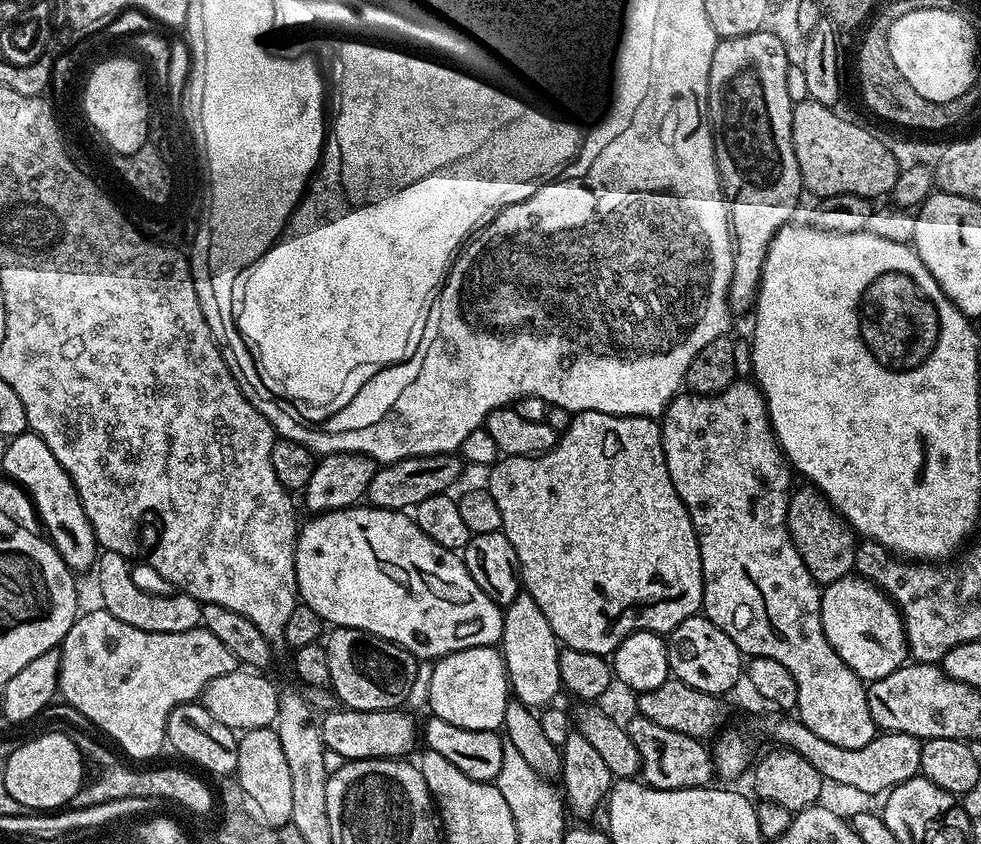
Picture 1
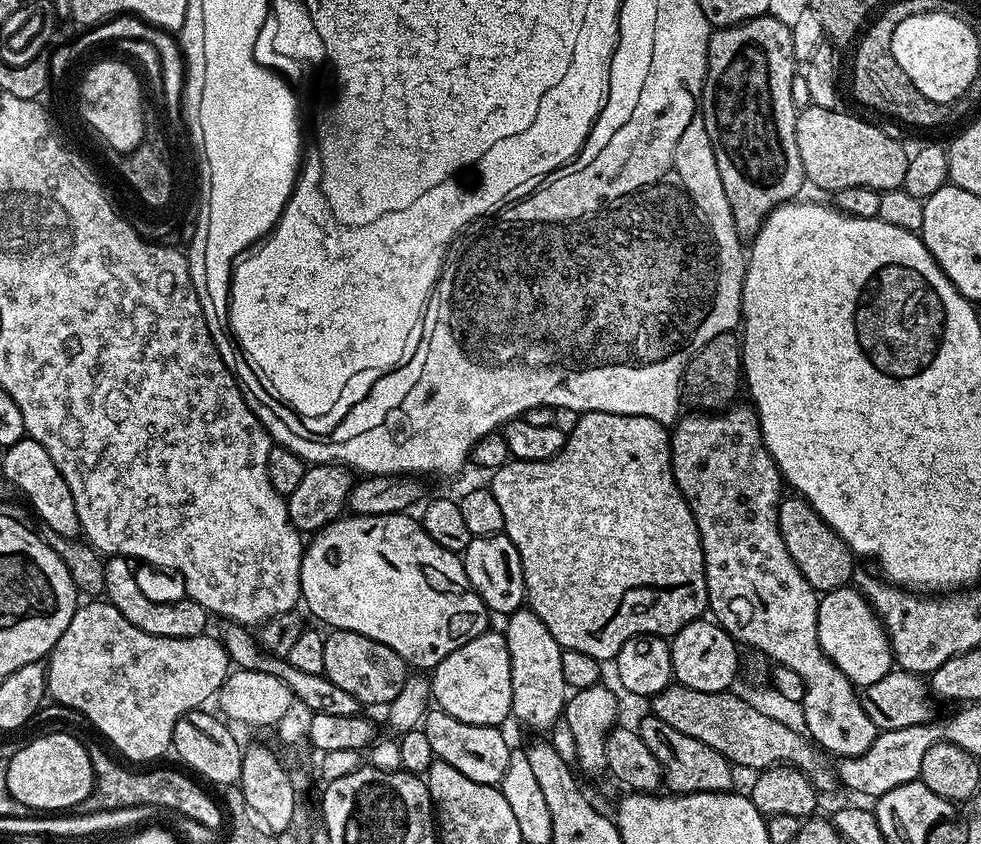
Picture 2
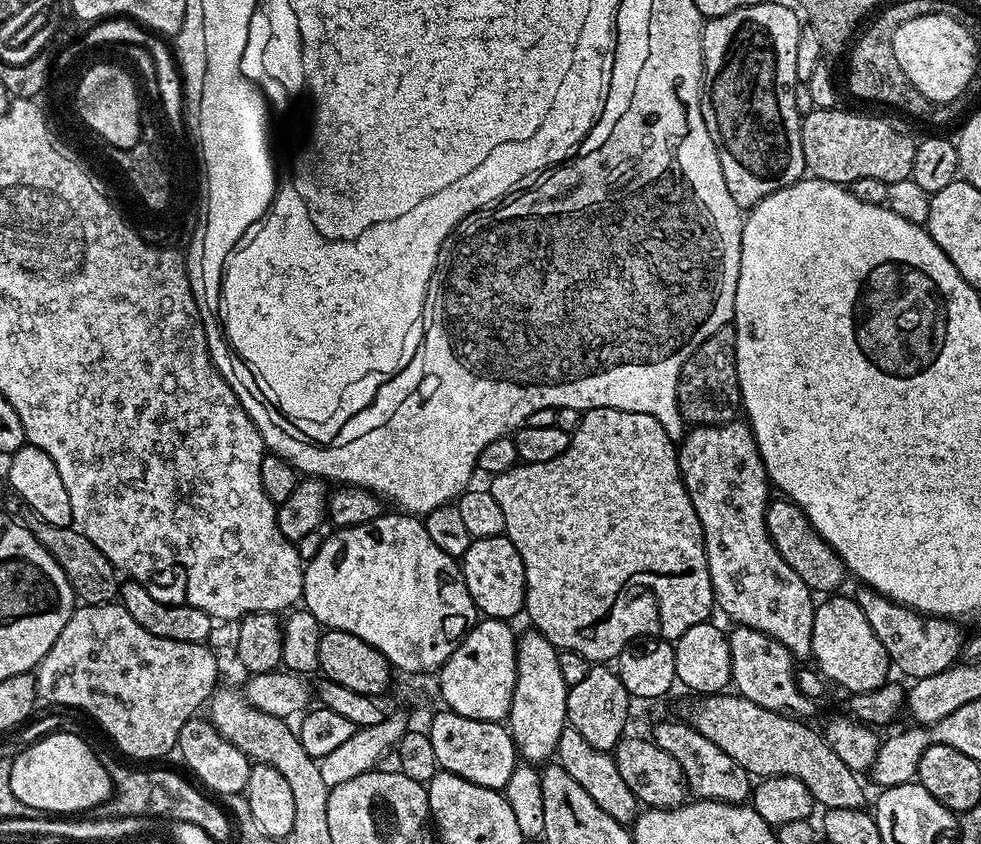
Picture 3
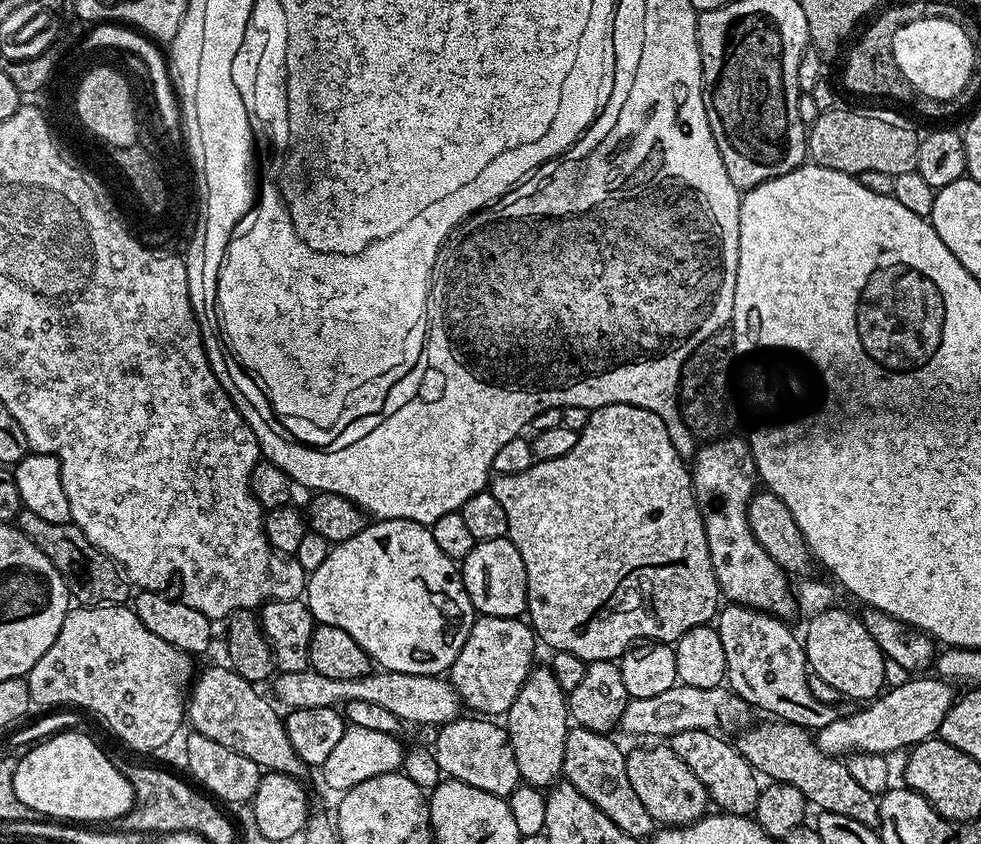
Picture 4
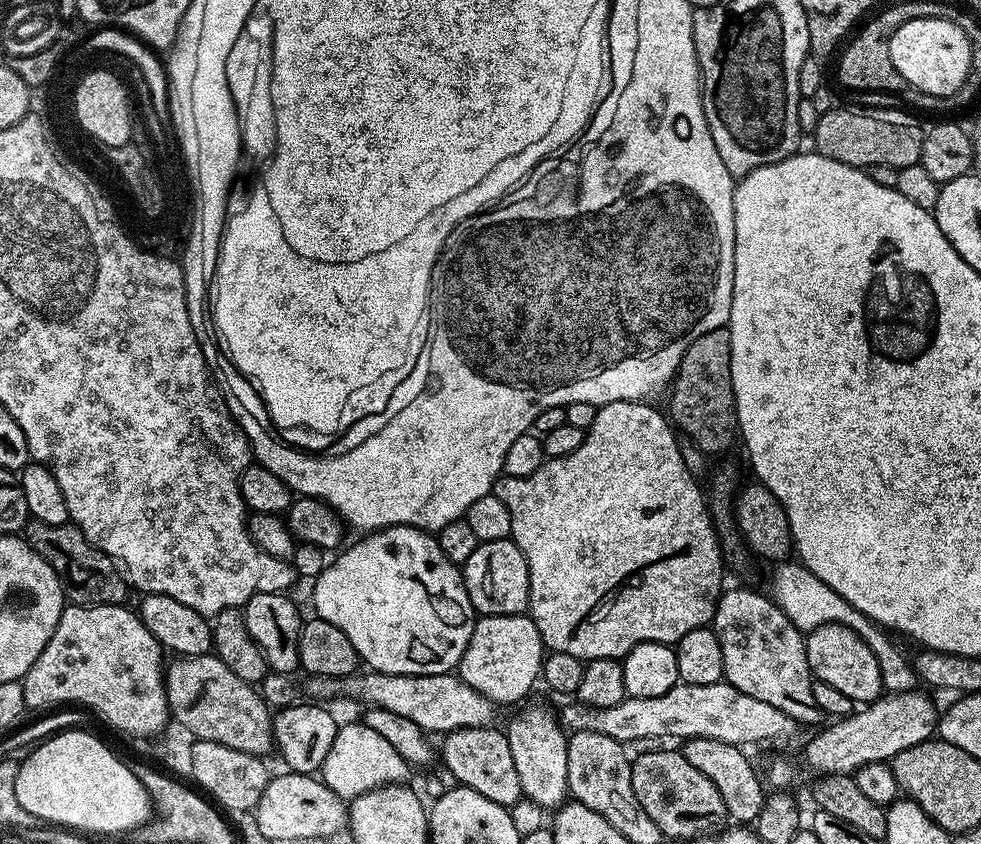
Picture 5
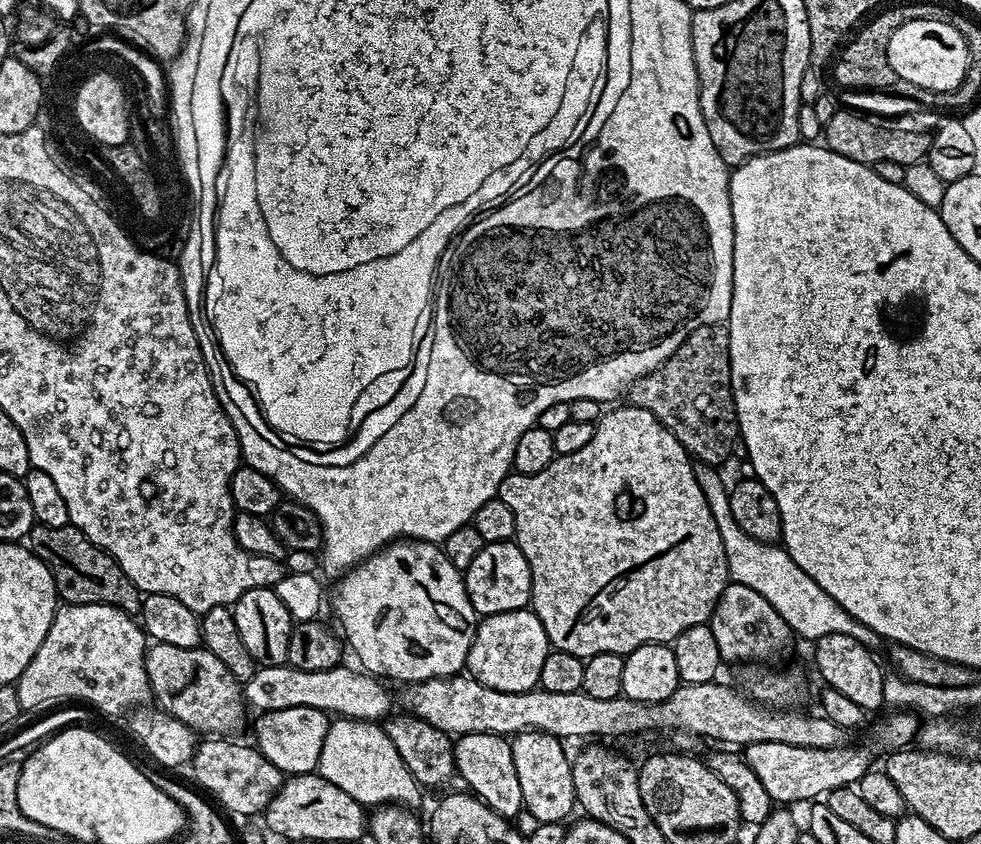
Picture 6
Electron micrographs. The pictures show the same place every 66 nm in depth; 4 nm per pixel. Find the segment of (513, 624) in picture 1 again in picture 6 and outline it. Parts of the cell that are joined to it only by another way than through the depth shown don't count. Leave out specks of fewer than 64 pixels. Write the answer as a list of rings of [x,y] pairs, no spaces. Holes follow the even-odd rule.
[[[517,732],[511,737],[510,743],[514,754],[514,770],[518,770],[518,786],[522,786],[523,809],[534,815],[539,824],[567,821],[567,816],[572,808],[577,807],[577,803],[572,760],[564,753],[565,745],[560,737],[545,732]]]

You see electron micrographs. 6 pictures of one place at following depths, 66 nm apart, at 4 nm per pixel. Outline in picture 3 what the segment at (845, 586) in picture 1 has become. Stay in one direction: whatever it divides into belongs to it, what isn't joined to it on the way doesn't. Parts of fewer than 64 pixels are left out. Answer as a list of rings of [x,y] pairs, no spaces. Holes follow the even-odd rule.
[[[829,595],[816,604],[811,659],[816,660],[815,667],[824,680],[833,680],[838,687],[845,688],[845,693],[869,692],[889,679],[888,655],[882,642],[878,642],[878,634],[870,630],[870,622],[866,622],[866,614],[862,614],[855,598],[840,595]]]

